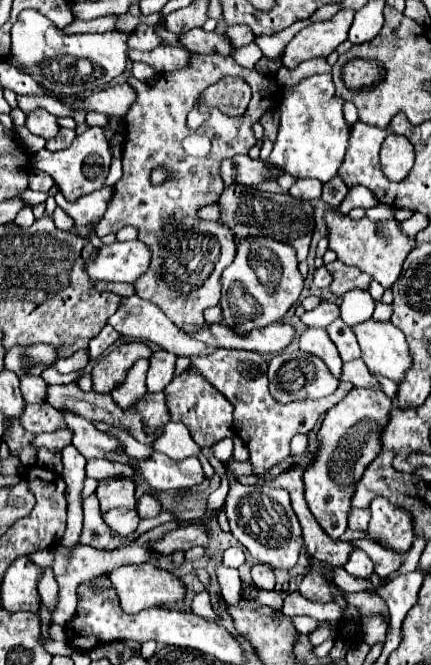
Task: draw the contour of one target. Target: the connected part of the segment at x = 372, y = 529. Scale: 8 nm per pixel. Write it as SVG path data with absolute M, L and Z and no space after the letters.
M384 497L372 501L370 513L372 519L368 527L368 537L398 555L406 555L414 541L410 513L396 509Z

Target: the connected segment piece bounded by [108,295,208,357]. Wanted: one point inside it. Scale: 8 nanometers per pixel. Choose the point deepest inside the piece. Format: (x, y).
(136, 318)

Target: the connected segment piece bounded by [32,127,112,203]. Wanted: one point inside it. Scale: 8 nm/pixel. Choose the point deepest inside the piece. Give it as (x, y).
(82, 168)

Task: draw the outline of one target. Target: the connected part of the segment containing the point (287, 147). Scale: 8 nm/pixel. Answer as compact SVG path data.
M312 75L302 79L294 89L284 95L280 103L280 127L274 151L268 157L268 163L278 165L284 173L296 177L314 177L322 183L330 181L346 155L348 137L352 127L344 119L344 101L334 95L332 75Z

